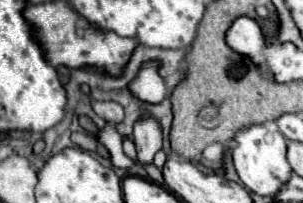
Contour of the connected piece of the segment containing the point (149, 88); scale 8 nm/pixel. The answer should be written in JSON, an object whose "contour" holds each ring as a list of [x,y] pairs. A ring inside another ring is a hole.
{"contour":[[[145,63],[137,75],[137,79],[129,85],[131,93],[143,101],[149,103],[159,103],[165,99],[165,83],[157,75],[157,65],[155,63]]]}

